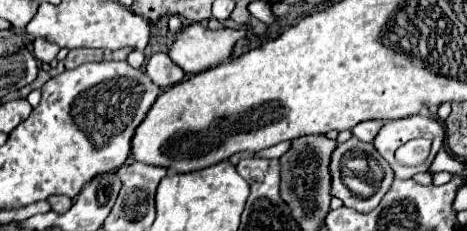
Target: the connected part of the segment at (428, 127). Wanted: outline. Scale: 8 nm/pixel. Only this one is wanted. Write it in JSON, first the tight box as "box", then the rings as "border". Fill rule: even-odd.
{"box":[372,115,444,179],"border":[[[424,115],[406,117],[406,119],[398,119],[398,121],[388,121],[380,129],[380,133],[372,141],[372,145],[392,165],[392,169],[396,173],[396,179],[410,179],[418,171],[428,171],[432,159],[426,159],[426,163],[422,163],[418,167],[404,167],[404,165],[396,163],[394,153],[408,139],[424,137],[424,135],[432,137],[432,141],[434,141],[434,155],[436,155],[438,149],[442,147],[442,141],[444,141],[444,129],[442,129],[442,125],[436,119],[424,117]]]}

